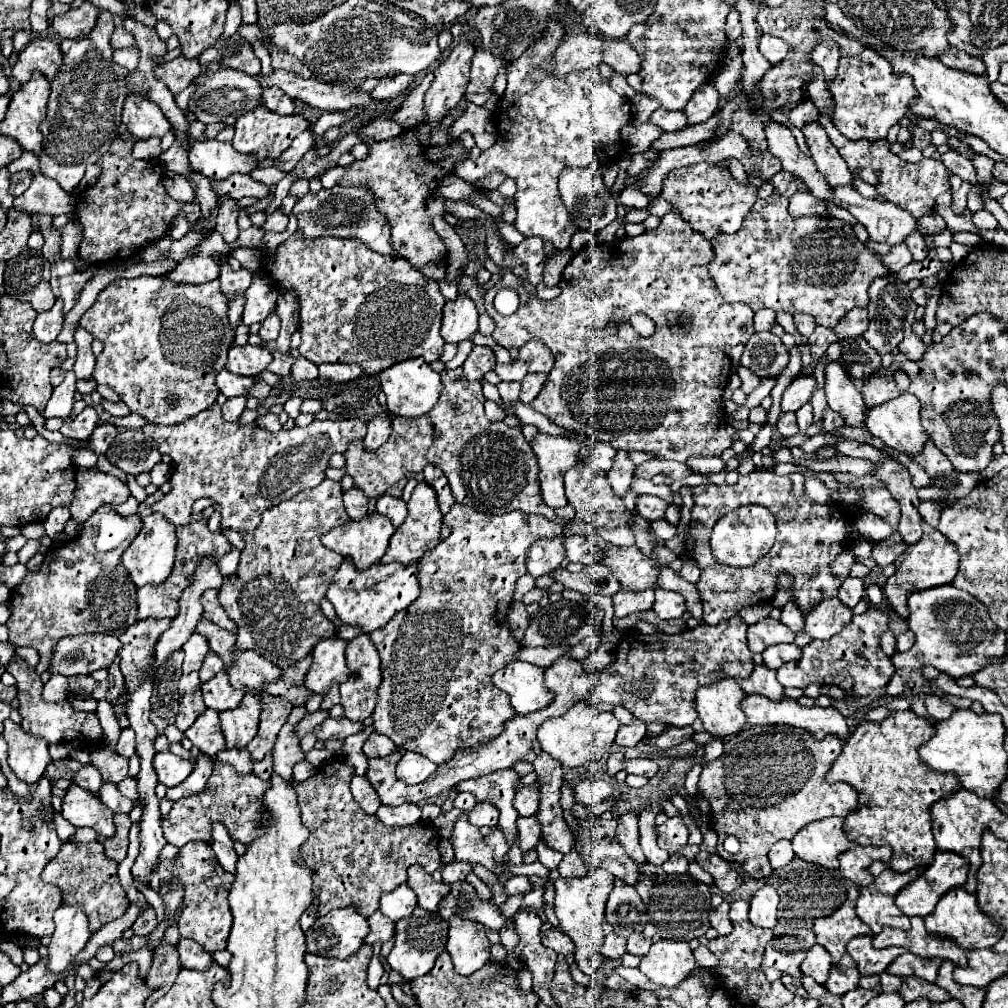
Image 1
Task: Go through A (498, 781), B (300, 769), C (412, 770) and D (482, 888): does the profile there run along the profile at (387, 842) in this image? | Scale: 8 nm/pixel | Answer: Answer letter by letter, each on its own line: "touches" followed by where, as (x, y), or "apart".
A: apart
B: touches (307, 778)
C: apart
D: apart

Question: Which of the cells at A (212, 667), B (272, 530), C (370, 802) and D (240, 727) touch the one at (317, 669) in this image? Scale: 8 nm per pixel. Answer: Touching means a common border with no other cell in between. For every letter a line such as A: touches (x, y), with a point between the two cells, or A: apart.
A: apart
B: touches (319, 640)
C: apart
D: apart

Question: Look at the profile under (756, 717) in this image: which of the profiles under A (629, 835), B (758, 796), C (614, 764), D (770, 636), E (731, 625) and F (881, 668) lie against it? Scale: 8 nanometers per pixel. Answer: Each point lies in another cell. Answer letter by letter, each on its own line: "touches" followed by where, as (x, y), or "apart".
A: apart
B: touches (799, 729)
C: apart
D: apart
E: apart
F: touches (839, 711)

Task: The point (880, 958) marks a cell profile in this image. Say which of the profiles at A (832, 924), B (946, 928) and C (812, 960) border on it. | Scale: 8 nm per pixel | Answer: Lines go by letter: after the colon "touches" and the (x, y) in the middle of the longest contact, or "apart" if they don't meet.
A: touches (852, 938)
B: apart
C: apart

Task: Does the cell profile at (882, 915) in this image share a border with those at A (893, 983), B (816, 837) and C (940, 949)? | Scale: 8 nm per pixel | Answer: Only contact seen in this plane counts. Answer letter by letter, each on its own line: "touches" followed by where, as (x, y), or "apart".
A: apart
B: apart
C: touches (894, 927)

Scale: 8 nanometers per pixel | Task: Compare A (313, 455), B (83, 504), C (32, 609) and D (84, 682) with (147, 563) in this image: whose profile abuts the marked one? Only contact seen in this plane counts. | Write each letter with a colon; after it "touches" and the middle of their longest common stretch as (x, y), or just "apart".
A: touches (164, 517)
B: apart
C: touches (124, 551)
D: apart

